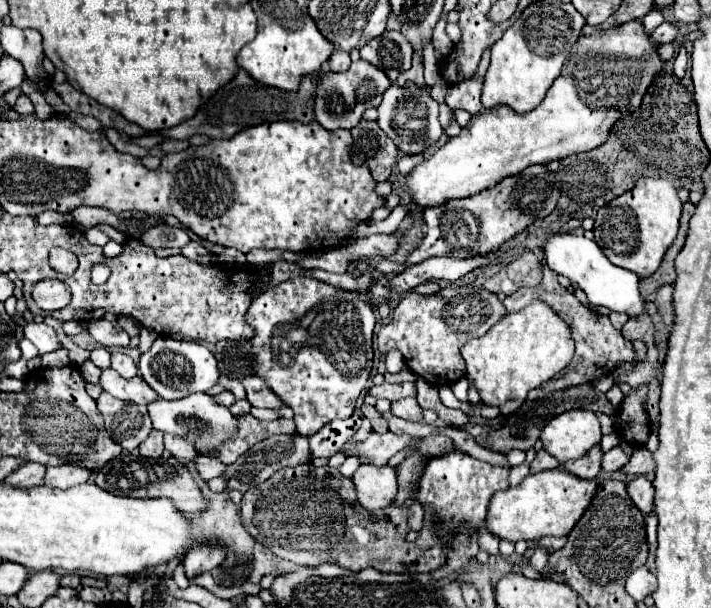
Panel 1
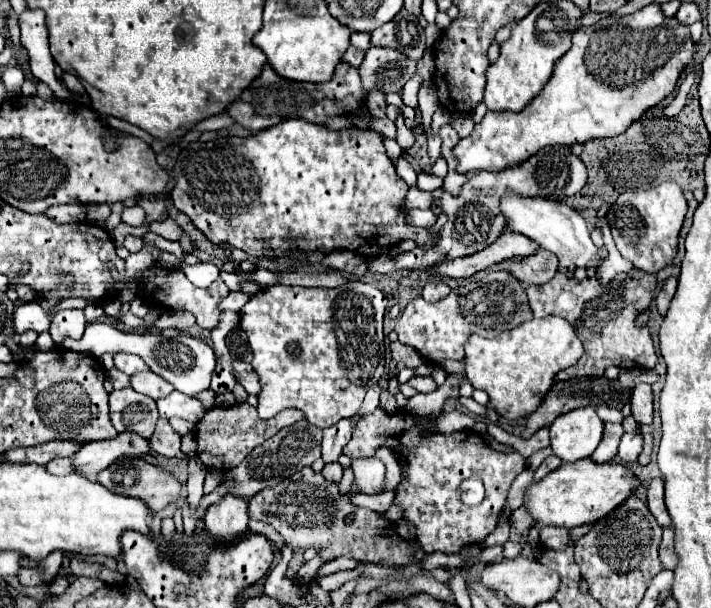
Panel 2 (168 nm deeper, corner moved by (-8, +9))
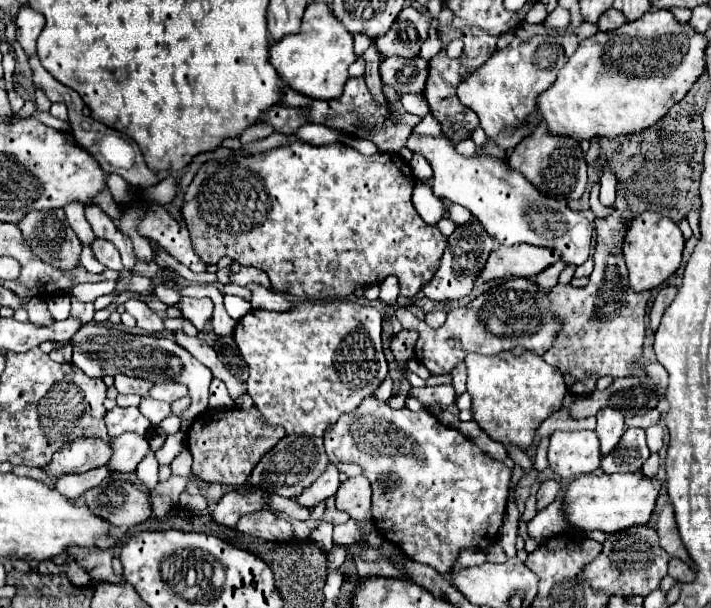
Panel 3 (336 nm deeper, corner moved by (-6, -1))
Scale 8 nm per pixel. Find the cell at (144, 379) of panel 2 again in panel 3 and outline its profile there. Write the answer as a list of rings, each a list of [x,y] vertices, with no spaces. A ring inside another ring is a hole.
[[[169,381],[169,383],[157,383],[149,395],[153,399],[159,399],[159,401],[167,401],[167,403],[173,403],[181,397],[187,395],[187,387],[183,383],[175,383],[175,381]]]

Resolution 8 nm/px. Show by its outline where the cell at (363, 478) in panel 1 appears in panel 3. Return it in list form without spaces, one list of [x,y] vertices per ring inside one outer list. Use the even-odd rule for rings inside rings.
[[[357,475],[357,477],[349,477],[339,485],[339,491],[335,495],[337,501],[337,509],[349,513],[349,517],[353,521],[359,523],[363,539],[367,539],[367,533],[371,527],[363,527],[369,507],[371,507],[371,485],[367,483],[365,475]]]

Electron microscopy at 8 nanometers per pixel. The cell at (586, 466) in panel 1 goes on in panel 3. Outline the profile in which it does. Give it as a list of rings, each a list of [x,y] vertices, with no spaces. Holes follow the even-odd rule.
[[[605,407],[599,411],[597,415],[597,437],[601,441],[601,453],[607,455],[607,451],[611,451],[611,447],[615,447],[615,443],[619,441],[619,437],[625,431],[625,415],[619,409],[613,407]]]

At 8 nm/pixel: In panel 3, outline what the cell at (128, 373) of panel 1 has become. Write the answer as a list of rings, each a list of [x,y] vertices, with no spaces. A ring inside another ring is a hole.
[[[115,375],[115,389],[123,395],[129,395],[129,393],[135,393],[135,395],[147,395],[149,389],[153,387],[151,381],[143,381],[143,379],[137,379],[137,377],[127,377],[127,375]]]

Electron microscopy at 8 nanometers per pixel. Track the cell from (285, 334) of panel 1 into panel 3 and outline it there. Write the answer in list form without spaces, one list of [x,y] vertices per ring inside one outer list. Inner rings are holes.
[[[307,301],[307,303],[299,303],[299,307],[285,311],[285,313],[275,313],[275,311],[261,311],[261,309],[253,309],[249,311],[243,319],[237,321],[233,339],[249,367],[249,379],[247,379],[247,393],[251,395],[255,407],[263,413],[263,419],[271,425],[281,425],[285,427],[287,435],[293,433],[303,433],[303,435],[315,435],[315,437],[323,437],[323,433],[327,431],[327,427],[333,427],[339,419],[339,415],[353,411],[367,395],[373,395],[375,389],[379,387],[379,383],[387,377],[387,361],[383,355],[383,347],[381,347],[381,315],[375,307],[369,305],[359,305],[353,301]]]

